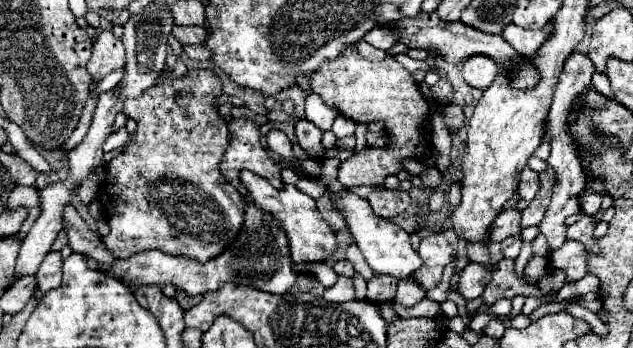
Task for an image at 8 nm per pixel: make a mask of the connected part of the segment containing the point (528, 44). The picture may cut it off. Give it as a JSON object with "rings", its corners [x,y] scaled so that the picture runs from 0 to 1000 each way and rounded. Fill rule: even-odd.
{"rings":[[[863,63],[859,80],[853,86],[837,86],[837,80],[821,80],[815,69],[806,69],[803,80],[796,80],[793,109],[803,115],[825,161],[844,167],[847,149],[853,144],[853,132],[872,103],[872,69]]]}

